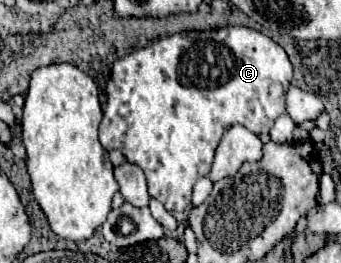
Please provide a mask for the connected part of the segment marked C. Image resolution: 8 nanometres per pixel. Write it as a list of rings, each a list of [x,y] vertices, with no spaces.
[[[234,25],[234,27],[220,27],[220,29],[208,29],[208,31],[182,31],[182,33],[164,37],[164,39],[160,39],[158,43],[154,43],[150,47],[132,51],[130,55],[126,55],[126,57],[122,57],[114,63],[112,77],[108,79],[108,85],[106,85],[108,101],[106,101],[106,107],[104,107],[104,119],[100,123],[100,143],[108,151],[112,151],[112,149],[122,151],[130,163],[136,163],[148,179],[150,197],[158,199],[168,211],[178,211],[180,213],[190,205],[194,183],[210,173],[210,165],[212,165],[212,159],[214,159],[214,149],[218,147],[218,141],[222,139],[222,133],[226,129],[230,129],[230,125],[244,125],[246,129],[250,129],[256,135],[268,133],[270,127],[274,125],[274,121],[282,113],[286,113],[286,89],[290,87],[290,81],[292,81],[292,63],[290,63],[286,51],[278,43],[274,43],[268,35],[264,35],[256,29]]]

